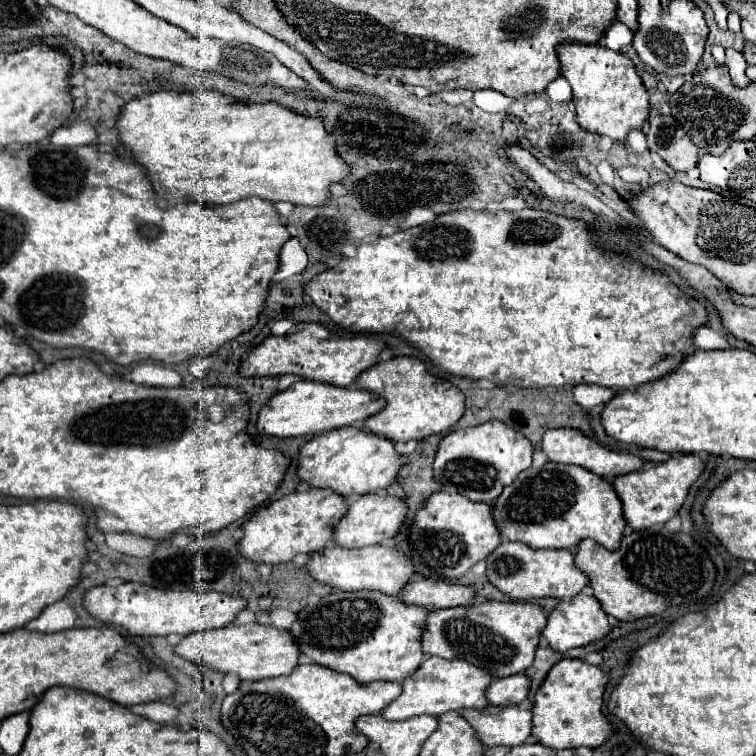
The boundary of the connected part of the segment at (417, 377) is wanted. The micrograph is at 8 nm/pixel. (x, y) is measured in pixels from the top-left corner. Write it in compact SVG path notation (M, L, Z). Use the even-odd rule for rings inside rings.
M397 356L387 362L379 362L361 372L355 384L385 400L385 408L369 416L363 424L363 430L385 436L395 444L409 440L419 442L431 434L445 432L463 416L463 394L451 382L429 374L425 364L411 356Z

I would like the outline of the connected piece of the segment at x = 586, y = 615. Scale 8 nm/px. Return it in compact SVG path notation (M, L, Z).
M577 594L573 600L561 600L553 612L547 616L547 626L541 630L541 638L557 652L567 652L577 646L585 646L589 642L601 640L611 630L607 622L607 614L601 610L601 604L593 596Z

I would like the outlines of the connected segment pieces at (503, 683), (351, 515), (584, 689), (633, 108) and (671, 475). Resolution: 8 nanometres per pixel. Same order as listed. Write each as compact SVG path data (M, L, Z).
M525 674L509 676L509 678L497 678L489 684L487 700L491 706L513 706L521 704L527 698L529 692L529 678Z
M365 494L357 502L349 504L347 514L333 528L333 540L343 548L363 548L363 546L379 544L381 540L393 538L397 534L405 514L407 508L403 500L391 496L379 496L379 494Z
M565 658L557 662L545 676L533 700L533 730L541 746L561 750L561 748L579 748L579 746L601 746L611 734L613 728L601 712L603 690L607 684L607 674L591 664L581 660Z
M561 44L557 46L561 74L573 88L577 122L591 134L625 142L631 130L643 130L649 120L649 92L637 74L635 64L619 52L601 44Z
M681 454L657 466L649 466L645 470L617 476L611 484L623 502L623 516L625 516L627 526L631 530L645 530L655 524L665 524L667 520L671 520L681 508L687 496L687 490L699 478L701 472L703 472L703 460L699 456Z

